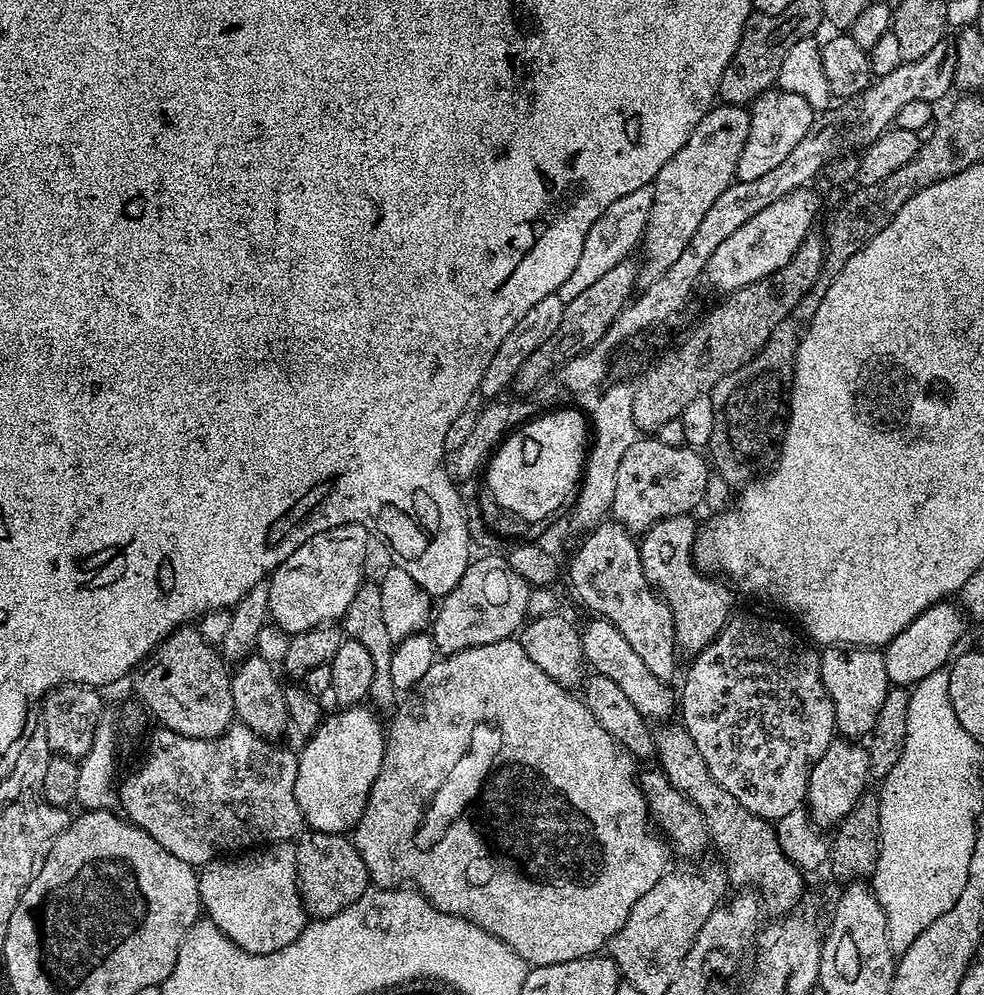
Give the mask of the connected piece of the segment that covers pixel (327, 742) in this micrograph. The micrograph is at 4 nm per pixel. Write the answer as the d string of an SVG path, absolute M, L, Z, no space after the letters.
M344 706L336 711L340 712L323 717L316 732L303 741L304 749L299 749L296 758L294 798L298 798L300 813L304 815L305 825L311 831L348 834L362 818L362 810L366 810L366 802L372 792L372 783L374 778L378 778L378 770L382 766L386 728L383 723L380 725L380 720L376 717L379 715L371 707Z

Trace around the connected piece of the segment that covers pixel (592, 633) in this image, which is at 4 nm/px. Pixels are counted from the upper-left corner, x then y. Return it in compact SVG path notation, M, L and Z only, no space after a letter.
M592 618L585 628L579 629L579 633L587 667L593 673L610 678L610 682L615 682L626 693L626 698L630 698L631 704L638 710L638 714L644 716L645 720L664 722L671 717L668 716L671 712L673 715L677 711L678 700L673 689L671 692L668 689L669 685L651 673L642 662L642 658L634 654L630 642L626 642L626 638L618 634L618 626L614 626L603 618Z

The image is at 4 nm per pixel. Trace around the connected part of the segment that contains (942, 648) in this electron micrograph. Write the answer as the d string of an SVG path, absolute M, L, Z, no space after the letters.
M952 602L935 604L918 614L918 618L914 618L914 622L910 622L910 626L906 626L906 630L902 630L902 634L898 634L883 649L889 685L911 686L922 682L926 674L941 671L957 651L956 643L964 632L964 620L965 613Z

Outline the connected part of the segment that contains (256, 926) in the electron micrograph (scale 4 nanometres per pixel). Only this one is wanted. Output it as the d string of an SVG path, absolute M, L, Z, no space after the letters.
M273 842L231 858L217 858L203 865L198 875L203 915L242 950L270 954L290 946L302 934L306 913L296 881L295 843Z

